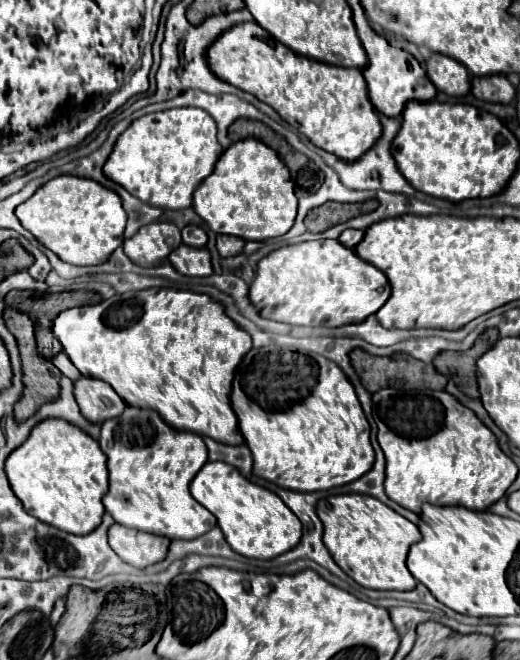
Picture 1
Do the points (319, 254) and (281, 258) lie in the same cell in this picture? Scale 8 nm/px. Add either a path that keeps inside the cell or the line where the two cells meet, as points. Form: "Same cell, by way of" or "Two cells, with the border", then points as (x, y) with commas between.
Same cell, by way of (288, 255)

